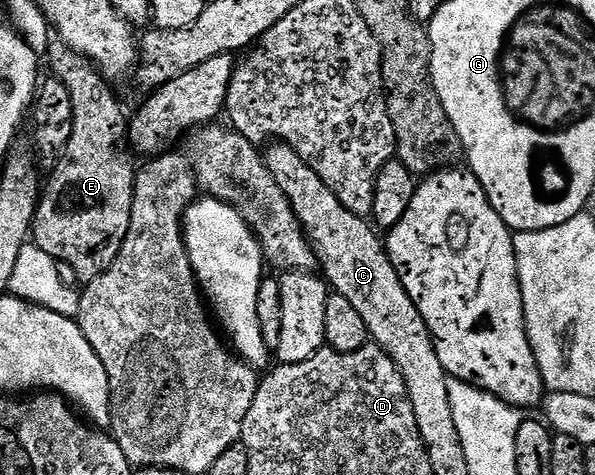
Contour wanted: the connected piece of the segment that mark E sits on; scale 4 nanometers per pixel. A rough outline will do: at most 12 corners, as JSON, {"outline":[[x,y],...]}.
{"outline":[[55,31],[71,138],[32,243],[81,282],[115,262],[138,169],[114,85]]}

